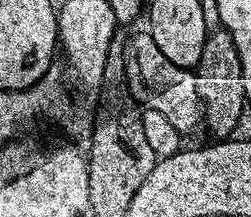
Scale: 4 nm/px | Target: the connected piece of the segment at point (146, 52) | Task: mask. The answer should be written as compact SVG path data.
M141 30L134 34L130 40L124 41L125 65L127 66L127 82L138 104L151 110L159 110L182 134L193 132L203 120L203 109L197 77L188 68L175 66L159 46L155 46L155 38L148 31Z

